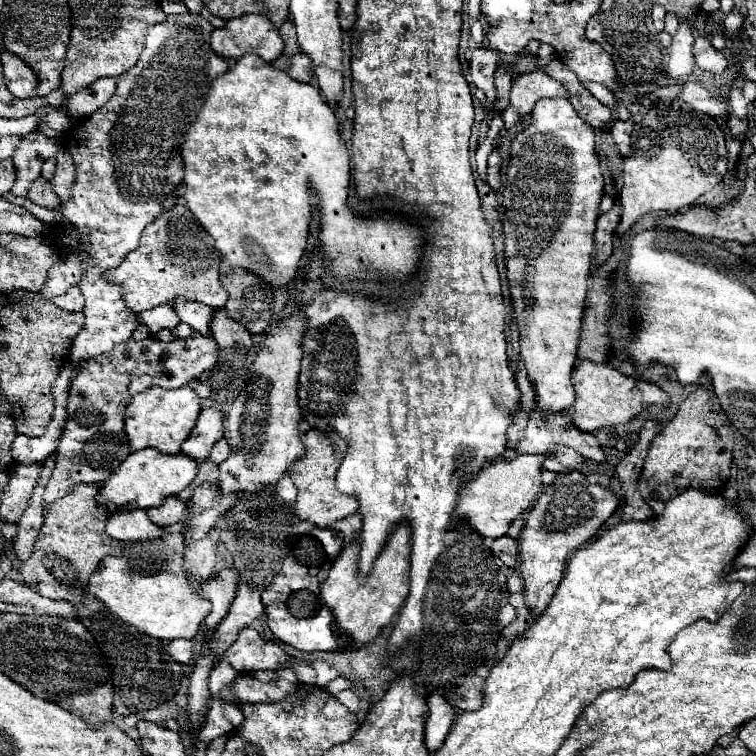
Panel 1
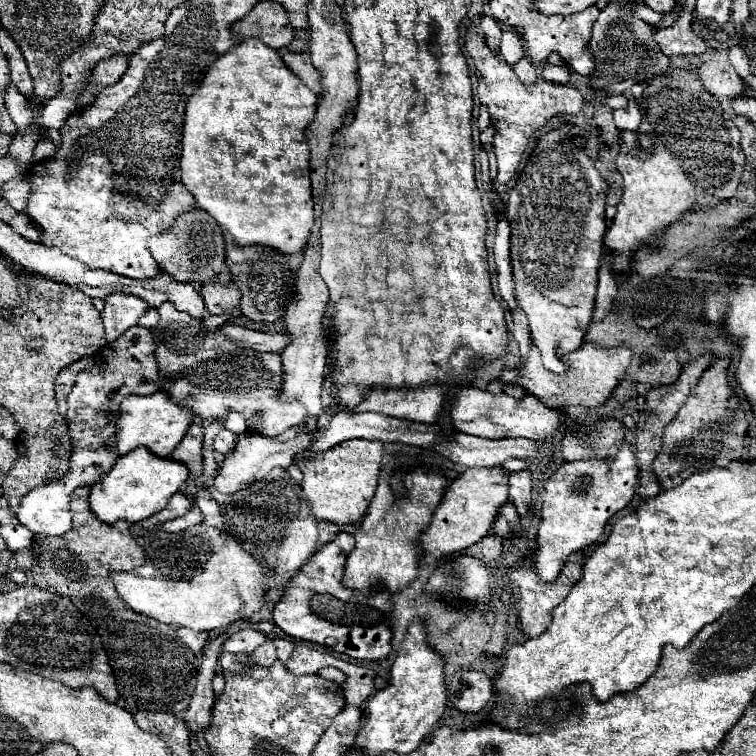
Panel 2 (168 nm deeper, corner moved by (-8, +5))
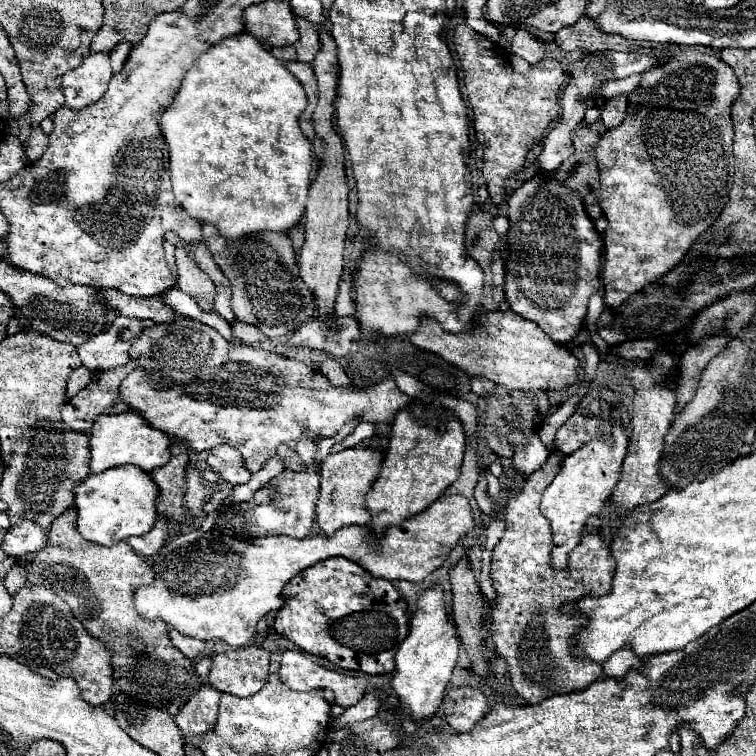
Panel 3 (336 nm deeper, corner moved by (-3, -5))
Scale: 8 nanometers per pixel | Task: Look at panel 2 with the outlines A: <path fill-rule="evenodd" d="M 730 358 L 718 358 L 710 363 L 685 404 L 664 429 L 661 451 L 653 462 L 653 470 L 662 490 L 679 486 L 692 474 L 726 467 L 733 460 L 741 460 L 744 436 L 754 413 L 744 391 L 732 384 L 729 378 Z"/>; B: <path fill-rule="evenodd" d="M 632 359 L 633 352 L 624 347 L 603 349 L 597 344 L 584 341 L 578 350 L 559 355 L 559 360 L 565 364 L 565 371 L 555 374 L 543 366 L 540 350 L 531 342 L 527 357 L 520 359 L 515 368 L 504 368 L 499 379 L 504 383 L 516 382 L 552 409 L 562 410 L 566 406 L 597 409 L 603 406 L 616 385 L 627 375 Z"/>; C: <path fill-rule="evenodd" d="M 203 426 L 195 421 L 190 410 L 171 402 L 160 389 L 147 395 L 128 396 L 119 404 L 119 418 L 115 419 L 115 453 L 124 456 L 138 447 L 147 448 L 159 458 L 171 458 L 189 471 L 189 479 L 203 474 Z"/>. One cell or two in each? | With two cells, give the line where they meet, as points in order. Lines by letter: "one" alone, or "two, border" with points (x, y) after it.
A: one
B: one
C: two, border (194, 421), (189, 425), (183, 438), (167, 457)

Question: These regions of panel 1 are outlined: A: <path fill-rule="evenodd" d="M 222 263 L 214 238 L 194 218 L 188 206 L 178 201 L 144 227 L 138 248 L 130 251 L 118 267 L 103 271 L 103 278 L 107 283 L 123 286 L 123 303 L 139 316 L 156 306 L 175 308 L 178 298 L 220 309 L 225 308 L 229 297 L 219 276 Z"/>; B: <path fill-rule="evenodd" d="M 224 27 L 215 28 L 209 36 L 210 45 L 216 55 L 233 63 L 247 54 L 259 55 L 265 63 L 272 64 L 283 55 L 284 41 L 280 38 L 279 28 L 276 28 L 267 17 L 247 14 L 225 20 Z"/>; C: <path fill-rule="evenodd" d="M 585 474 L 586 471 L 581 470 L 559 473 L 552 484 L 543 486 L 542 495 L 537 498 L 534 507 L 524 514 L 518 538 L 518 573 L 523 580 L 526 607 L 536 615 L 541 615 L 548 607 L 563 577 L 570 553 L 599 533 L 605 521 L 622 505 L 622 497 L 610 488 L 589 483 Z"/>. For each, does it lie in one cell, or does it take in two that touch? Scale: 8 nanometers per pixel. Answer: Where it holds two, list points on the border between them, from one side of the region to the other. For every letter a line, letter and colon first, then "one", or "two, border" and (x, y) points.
A: one
B: one
C: one

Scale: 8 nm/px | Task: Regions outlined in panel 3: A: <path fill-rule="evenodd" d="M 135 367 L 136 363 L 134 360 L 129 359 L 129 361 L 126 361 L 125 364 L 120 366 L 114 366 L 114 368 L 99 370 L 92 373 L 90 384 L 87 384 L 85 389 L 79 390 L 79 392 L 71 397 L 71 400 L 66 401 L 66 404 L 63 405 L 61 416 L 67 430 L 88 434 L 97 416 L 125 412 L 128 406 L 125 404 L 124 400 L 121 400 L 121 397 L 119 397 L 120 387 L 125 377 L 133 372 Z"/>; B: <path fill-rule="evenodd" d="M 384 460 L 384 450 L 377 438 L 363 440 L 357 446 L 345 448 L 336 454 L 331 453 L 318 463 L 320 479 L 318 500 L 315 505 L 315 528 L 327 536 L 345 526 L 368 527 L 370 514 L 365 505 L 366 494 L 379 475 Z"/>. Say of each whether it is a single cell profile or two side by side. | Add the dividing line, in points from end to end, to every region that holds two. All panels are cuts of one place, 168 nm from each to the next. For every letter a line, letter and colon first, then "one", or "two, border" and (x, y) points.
A: one
B: one

